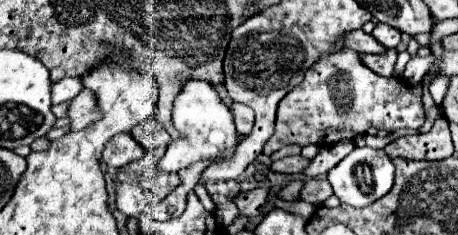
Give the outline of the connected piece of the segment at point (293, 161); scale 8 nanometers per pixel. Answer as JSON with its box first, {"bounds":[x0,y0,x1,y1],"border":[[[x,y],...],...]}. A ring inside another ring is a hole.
{"bounds":[270,156,310,174],"border":[[[286,156],[286,158],[278,160],[276,164],[272,162],[270,170],[286,172],[286,174],[294,174],[294,172],[302,172],[302,170],[306,170],[308,164],[310,164],[310,160],[304,158],[304,156]]]}

